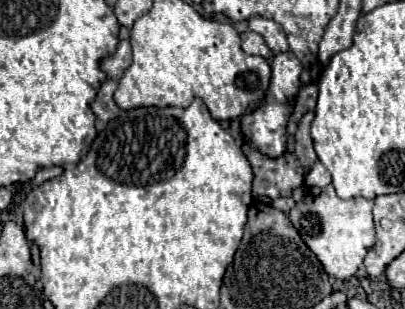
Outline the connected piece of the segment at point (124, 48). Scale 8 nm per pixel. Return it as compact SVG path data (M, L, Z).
M120 41L116 53L112 57L106 57L102 61L102 71L108 75L108 79L118 81L122 77L122 73L130 67L132 63L132 51L130 51L130 43L128 41Z

